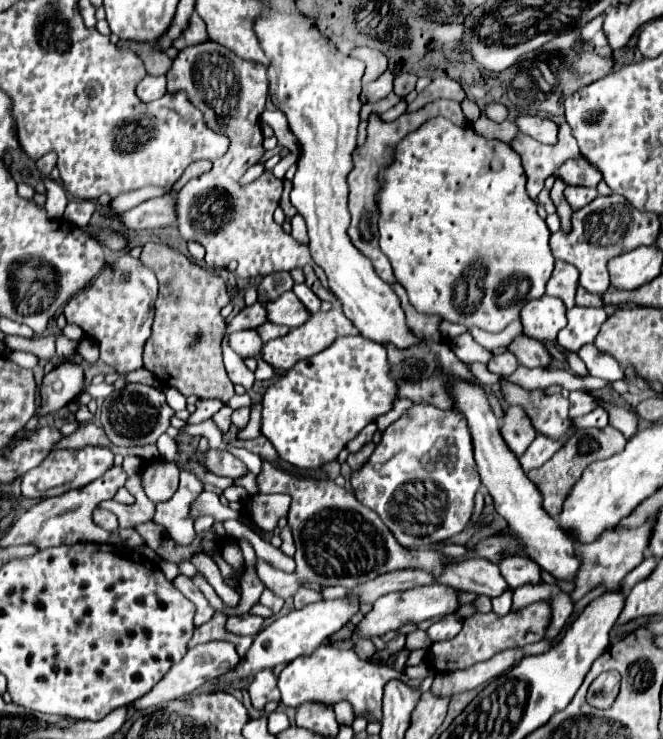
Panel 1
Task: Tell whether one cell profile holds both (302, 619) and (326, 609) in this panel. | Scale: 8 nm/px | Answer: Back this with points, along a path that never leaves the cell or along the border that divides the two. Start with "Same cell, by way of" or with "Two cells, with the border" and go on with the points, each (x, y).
Same cell, by way of (315, 619)

